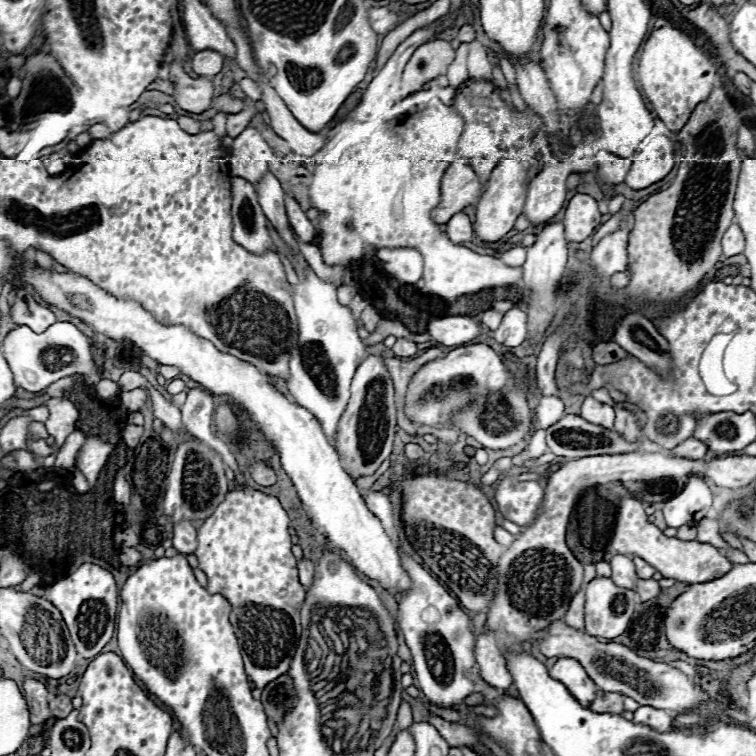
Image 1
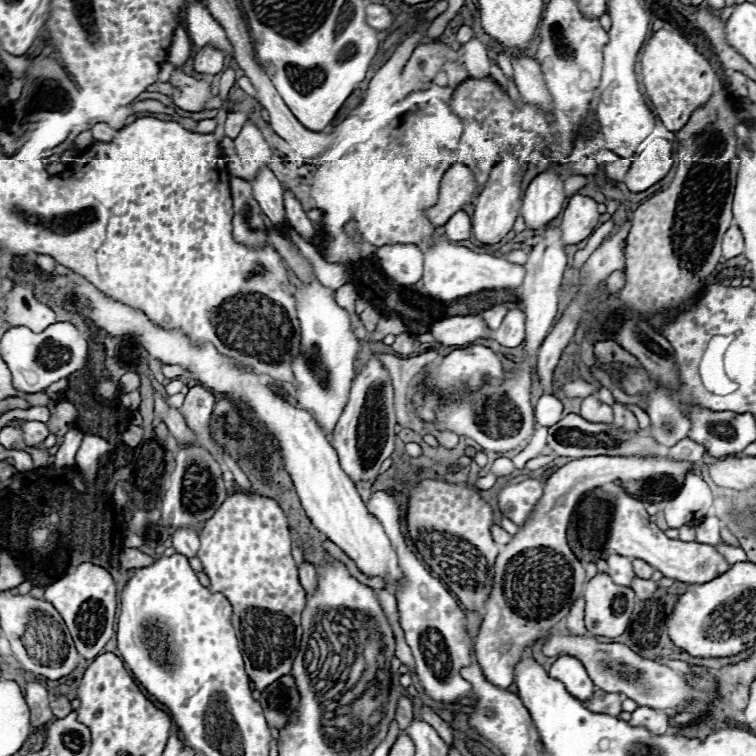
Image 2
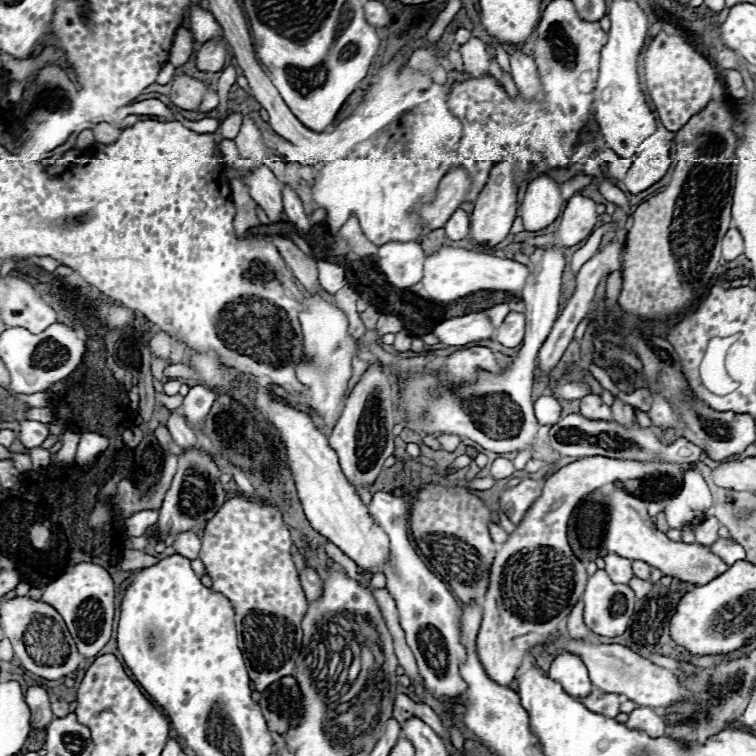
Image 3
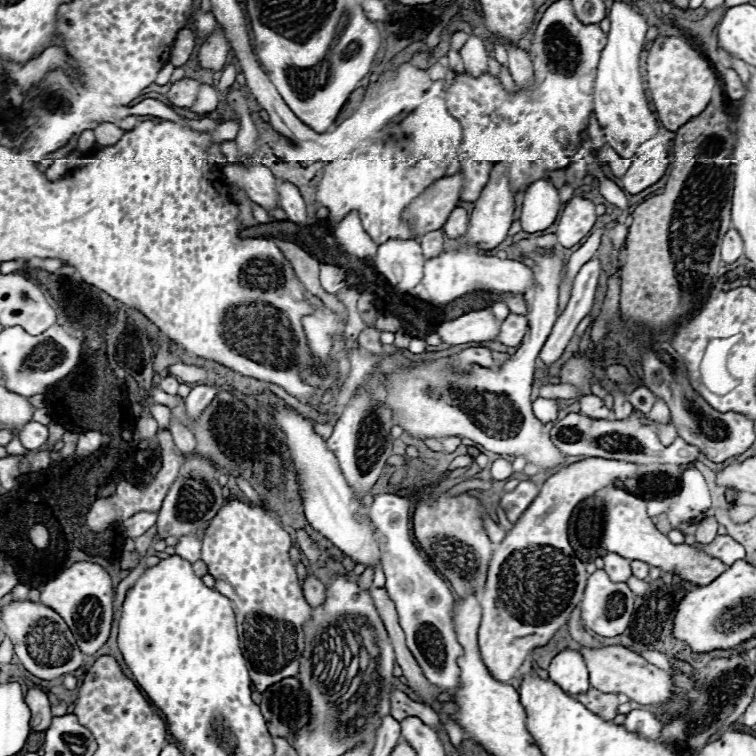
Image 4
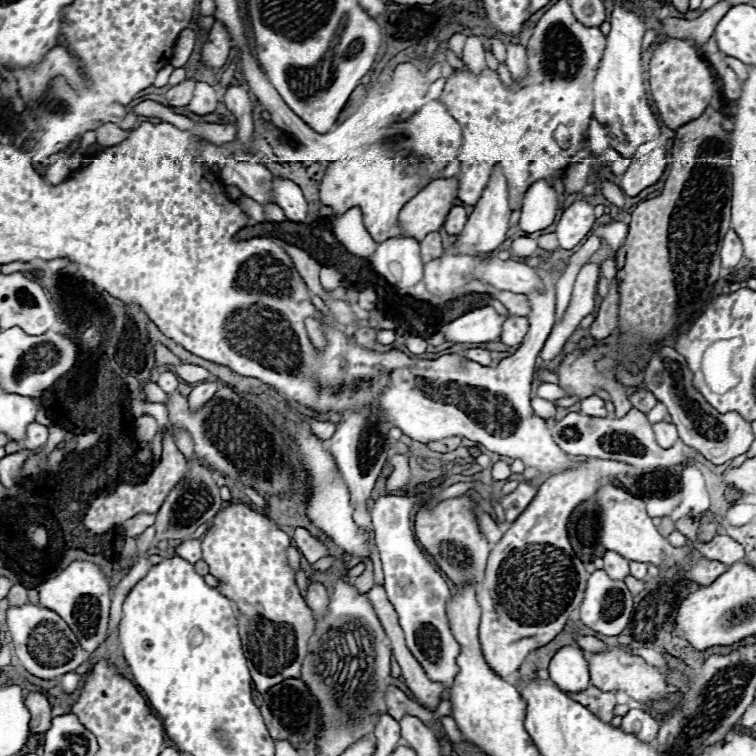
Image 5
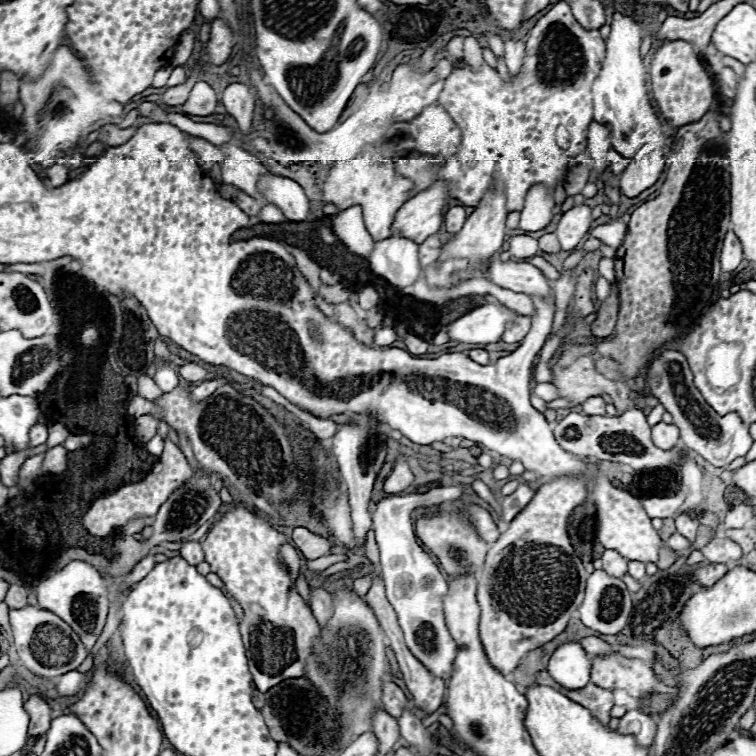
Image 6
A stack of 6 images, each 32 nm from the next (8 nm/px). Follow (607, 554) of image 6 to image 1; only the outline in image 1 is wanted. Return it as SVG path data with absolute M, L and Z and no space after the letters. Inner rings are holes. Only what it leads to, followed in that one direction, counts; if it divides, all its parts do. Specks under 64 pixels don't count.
M616 554L616 556L612 556L608 562L610 562L610 568L612 568L612 576L610 576L610 578L612 578L618 586L628 588L628 590L634 590L634 584L636 584L636 580L638 580L638 576L636 576L636 570L634 570L632 558Z

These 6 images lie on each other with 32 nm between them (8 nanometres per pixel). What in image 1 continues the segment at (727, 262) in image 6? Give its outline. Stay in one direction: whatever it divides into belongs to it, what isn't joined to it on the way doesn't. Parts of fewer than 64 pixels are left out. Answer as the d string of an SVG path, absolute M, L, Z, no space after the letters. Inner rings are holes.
M732 224L726 230L726 234L722 238L722 248L724 248L724 256L726 258L744 252L744 236L742 236L742 230L738 228L738 224Z

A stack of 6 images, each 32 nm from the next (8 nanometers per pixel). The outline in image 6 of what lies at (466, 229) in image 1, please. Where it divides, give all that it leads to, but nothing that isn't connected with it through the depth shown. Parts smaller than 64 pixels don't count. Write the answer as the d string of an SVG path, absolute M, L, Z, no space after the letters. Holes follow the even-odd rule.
M452 206L444 214L444 226L446 226L448 232L458 232L462 228L464 220L466 220L466 214L464 214L462 206Z

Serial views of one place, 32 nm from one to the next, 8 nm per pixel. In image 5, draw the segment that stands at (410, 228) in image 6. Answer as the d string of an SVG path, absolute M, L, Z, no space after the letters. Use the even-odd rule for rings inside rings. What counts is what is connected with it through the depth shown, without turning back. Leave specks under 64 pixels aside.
M434 180L430 182L414 200L402 208L398 214L398 226L406 232L408 238L418 242L424 240L426 234L438 232L446 220L446 214L454 206L456 200L456 180Z

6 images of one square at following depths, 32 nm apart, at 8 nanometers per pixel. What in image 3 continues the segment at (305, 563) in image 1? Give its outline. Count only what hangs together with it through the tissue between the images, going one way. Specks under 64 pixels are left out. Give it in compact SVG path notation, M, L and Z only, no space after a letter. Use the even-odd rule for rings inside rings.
M310 566L304 568L300 582L302 582L302 588L304 588L308 602L314 602L314 600L318 600L318 596L322 596L322 580L318 578L318 574Z

